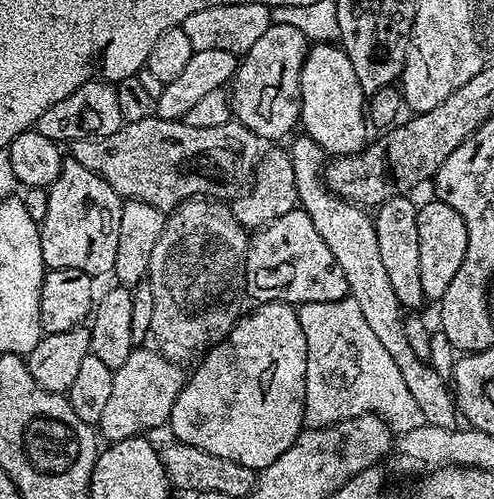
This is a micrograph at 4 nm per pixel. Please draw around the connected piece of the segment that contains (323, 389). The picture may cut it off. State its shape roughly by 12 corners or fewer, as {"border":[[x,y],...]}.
{"border":[[356,299],[297,306],[304,415],[424,424]]}

